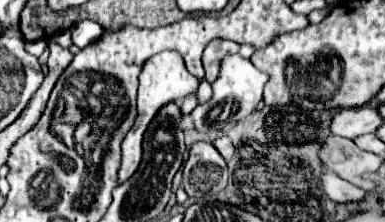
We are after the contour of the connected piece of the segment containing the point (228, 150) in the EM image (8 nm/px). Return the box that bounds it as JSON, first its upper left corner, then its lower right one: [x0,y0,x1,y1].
[214,135,236,161]

